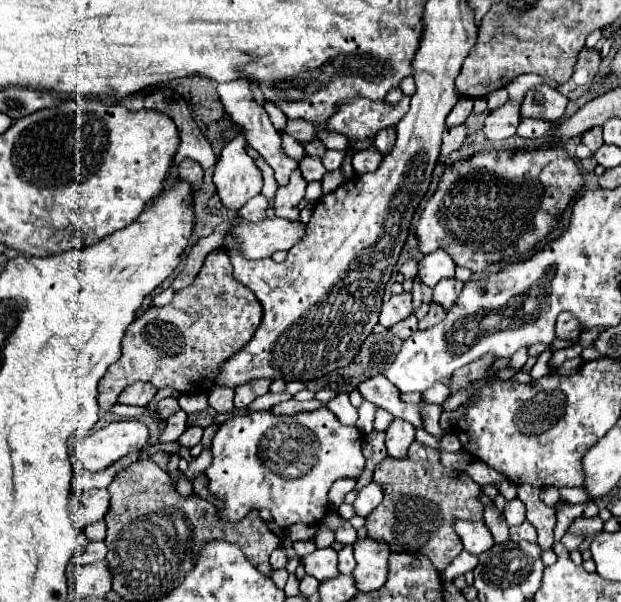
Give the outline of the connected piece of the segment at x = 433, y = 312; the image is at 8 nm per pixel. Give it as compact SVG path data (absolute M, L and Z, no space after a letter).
M432 302L432 304L430 304L430 312L426 314L426 318L422 318L422 320L418 322L418 330L426 330L426 328L438 324L444 316L446 316L446 312L442 312L442 308Z

